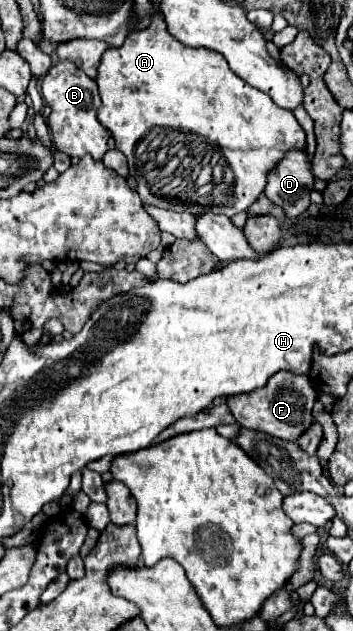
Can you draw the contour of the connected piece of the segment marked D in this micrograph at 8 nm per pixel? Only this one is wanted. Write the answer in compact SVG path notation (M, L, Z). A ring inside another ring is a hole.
M289 149L285 157L267 175L265 195L287 211L287 217L301 215L309 205L309 195L315 189L315 175L309 161L309 151Z

